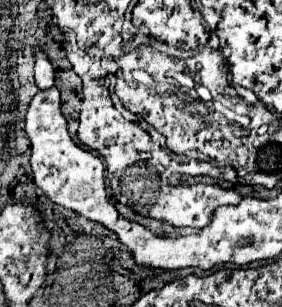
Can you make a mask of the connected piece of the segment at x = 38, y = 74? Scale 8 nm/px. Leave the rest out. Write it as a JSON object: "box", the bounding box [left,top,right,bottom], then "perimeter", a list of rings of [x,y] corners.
{"box":[35,56,55,90],"perimeter":[[[39,56],[37,62],[35,62],[35,82],[41,90],[51,88],[53,82],[55,82],[55,70],[45,56]]]}

